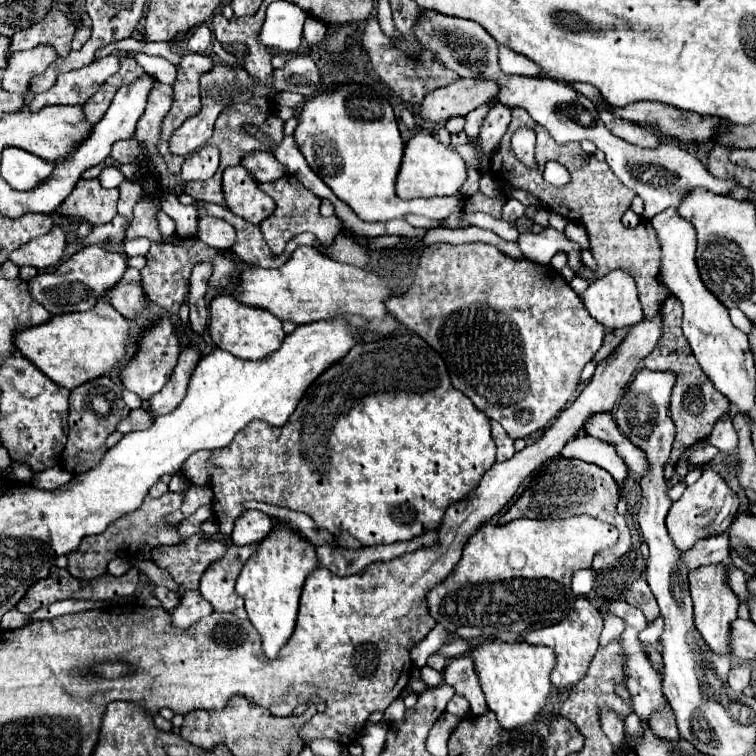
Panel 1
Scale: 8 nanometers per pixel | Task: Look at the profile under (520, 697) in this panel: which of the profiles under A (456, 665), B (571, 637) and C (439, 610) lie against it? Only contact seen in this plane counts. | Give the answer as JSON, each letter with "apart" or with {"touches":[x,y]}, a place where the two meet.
{"A":{"touches":[478,681]},"B":{"touches":[554,657]},"C":{"touches":[484,640]}}

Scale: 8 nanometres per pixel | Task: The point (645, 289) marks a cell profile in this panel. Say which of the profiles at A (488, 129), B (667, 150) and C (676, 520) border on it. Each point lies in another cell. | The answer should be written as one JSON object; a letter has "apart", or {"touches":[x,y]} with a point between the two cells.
{"A":{"touches":[504,134]},"B":{"touches":[621,181]},"C":"apart"}

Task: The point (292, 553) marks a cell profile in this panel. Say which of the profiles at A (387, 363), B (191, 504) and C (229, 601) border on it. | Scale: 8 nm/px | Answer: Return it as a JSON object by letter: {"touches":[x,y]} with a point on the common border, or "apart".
{"A":{"touches":[267,535]},"B":"apart","C":{"touches":[238,576]}}

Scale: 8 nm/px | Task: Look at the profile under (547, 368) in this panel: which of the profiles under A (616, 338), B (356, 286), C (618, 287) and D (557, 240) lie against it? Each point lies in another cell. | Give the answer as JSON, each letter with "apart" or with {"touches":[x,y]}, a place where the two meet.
{"A":{"touches":[601,345]},"B":{"touches":[387,309]},"C":{"touches":[590,313]},"D":{"touches":[535,262]}}

